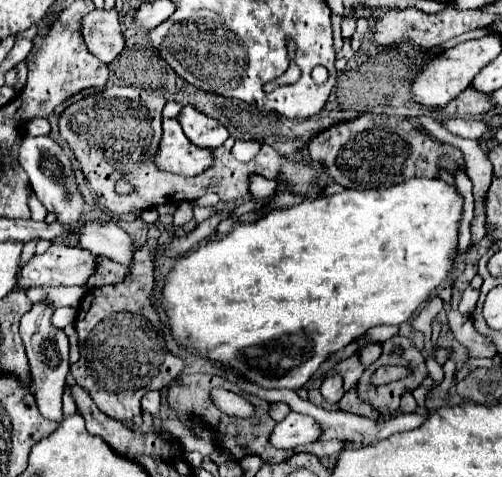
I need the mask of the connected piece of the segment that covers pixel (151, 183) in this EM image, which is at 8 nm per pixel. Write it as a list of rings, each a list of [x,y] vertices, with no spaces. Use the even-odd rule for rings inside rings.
[[[107,87],[99,93],[87,95],[75,103],[71,103],[59,115],[59,133],[69,143],[73,157],[79,161],[79,167],[89,181],[89,187],[97,193],[99,203],[115,215],[123,215],[129,211],[143,211],[163,203],[179,203],[179,201],[195,201],[203,197],[207,191],[217,191],[223,201],[235,201],[243,197],[249,189],[249,177],[261,175],[267,179],[285,177],[293,183],[293,189],[299,195],[321,197],[315,193],[317,175],[323,169],[315,169],[313,163],[293,161],[279,157],[271,145],[261,145],[259,153],[249,161],[237,161],[231,151],[225,147],[212,149],[213,165],[197,177],[179,177],[173,173],[159,171],[153,163],[159,145],[161,131],[161,109],[165,105],[165,97],[157,93],[149,93],[137,87]],[[125,179],[137,187],[131,195],[117,195],[113,191],[115,183]]]

